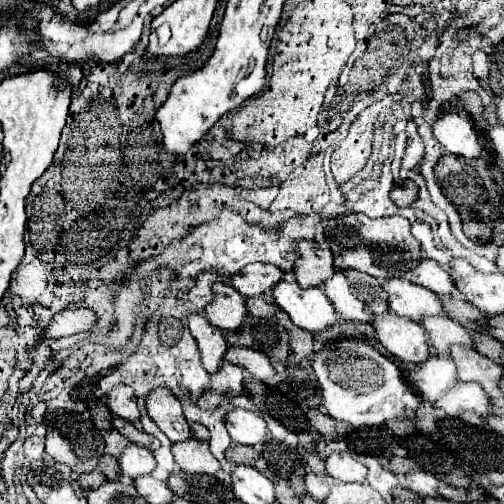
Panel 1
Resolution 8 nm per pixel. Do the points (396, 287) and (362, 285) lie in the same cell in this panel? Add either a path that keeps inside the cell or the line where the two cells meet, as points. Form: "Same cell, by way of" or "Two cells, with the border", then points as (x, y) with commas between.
Two cells, with the border (381, 281), (382, 288), (386, 291), (387, 294), (388, 308), (390, 310)

